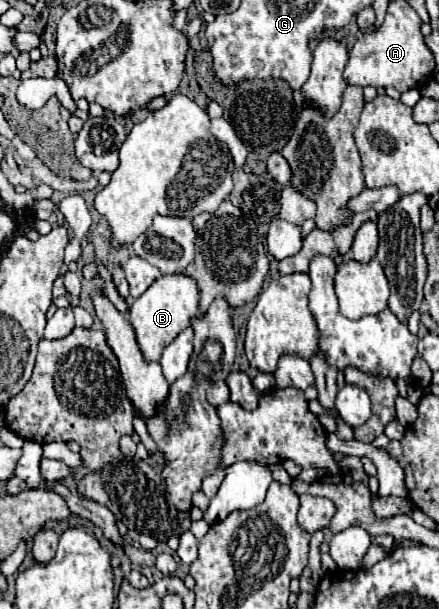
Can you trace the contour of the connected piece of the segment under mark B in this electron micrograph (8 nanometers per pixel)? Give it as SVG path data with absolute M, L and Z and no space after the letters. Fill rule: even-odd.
M176 273L162 275L138 299L132 301L128 321L136 333L138 347L146 361L158 361L164 347L172 343L180 331L190 327L192 319L198 317L198 297L200 291L196 281L184 273Z

